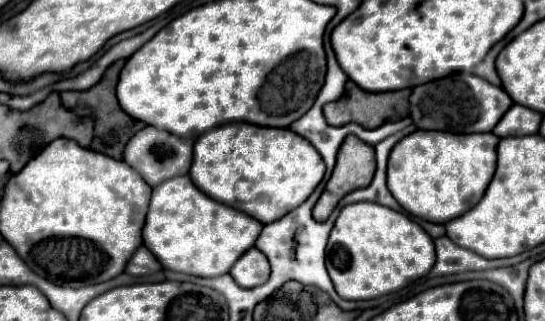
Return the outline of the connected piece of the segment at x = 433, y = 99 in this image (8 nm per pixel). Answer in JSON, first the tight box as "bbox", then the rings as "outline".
{"bbox":[410,72,512,132],"outline":[[[458,72],[440,80],[416,86],[410,96],[410,116],[420,130],[450,130],[450,132],[492,132],[496,122],[512,106],[502,88],[484,82],[484,78]]]}

